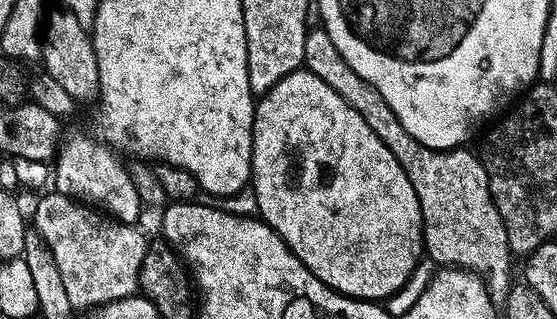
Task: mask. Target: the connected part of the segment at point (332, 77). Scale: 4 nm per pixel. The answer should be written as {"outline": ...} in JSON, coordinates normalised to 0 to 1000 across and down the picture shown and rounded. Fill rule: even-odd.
{"outline":[[[576,85],[558,88],[548,116],[546,160],[548,213],[564,229],[571,245],[580,248],[589,273],[596,273],[607,298],[627,332],[639,339],[646,361],[654,364],[654,379],[661,398],[675,417],[689,455],[711,492],[732,552],[741,596],[747,599],[749,624],[754,633],[758,687],[758,765],[767,809],[774,806],[786,837],[813,837],[817,843],[838,843],[842,856],[855,856],[873,884],[882,922],[907,925],[916,909],[919,871],[916,871],[916,765],[912,762],[912,724],[905,712],[903,690],[898,687],[898,661],[890,658],[889,630],[882,618],[882,592],[876,586],[874,530],[867,524],[864,495],[837,461],[819,467],[790,470],[761,461],[750,439],[741,436],[732,411],[725,408],[725,392],[718,386],[709,351],[704,348],[689,304],[682,298],[664,263],[646,235],[634,223],[618,172],[603,157],[603,141]]]}

